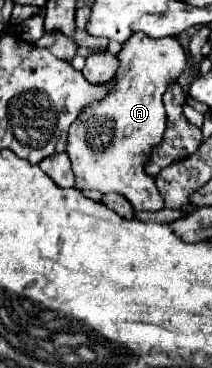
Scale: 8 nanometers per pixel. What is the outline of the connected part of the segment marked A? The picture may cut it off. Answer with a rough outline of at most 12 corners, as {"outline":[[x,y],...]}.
{"outline":[[135,32],[105,98],[71,124],[77,190],[161,210],[145,172],[163,94],[191,66],[177,38]]}

